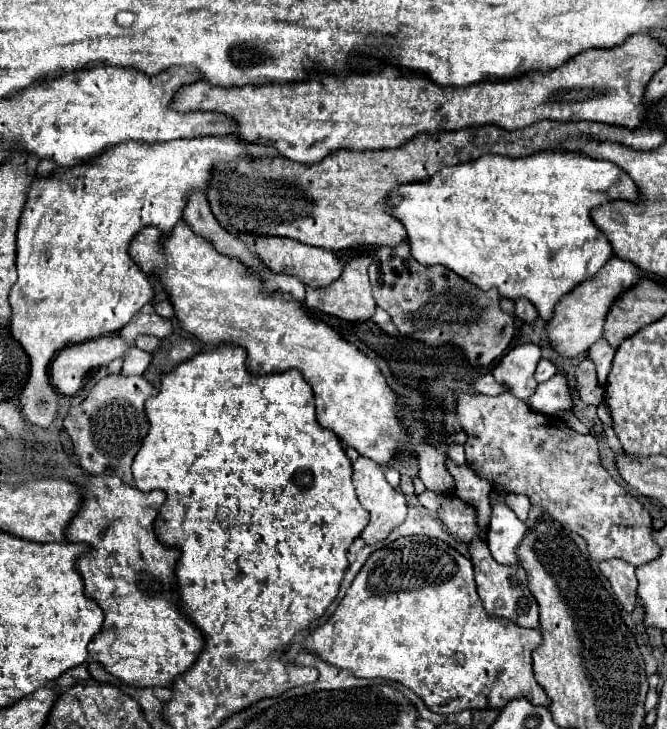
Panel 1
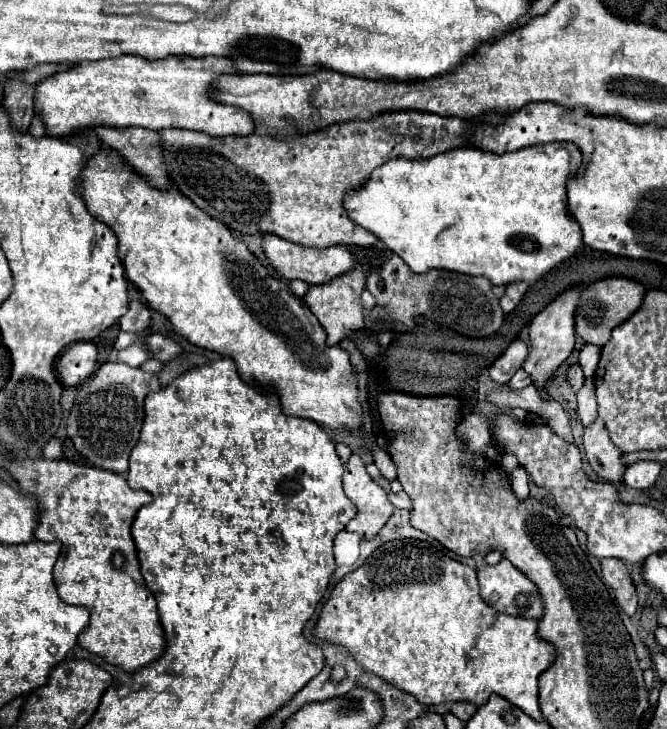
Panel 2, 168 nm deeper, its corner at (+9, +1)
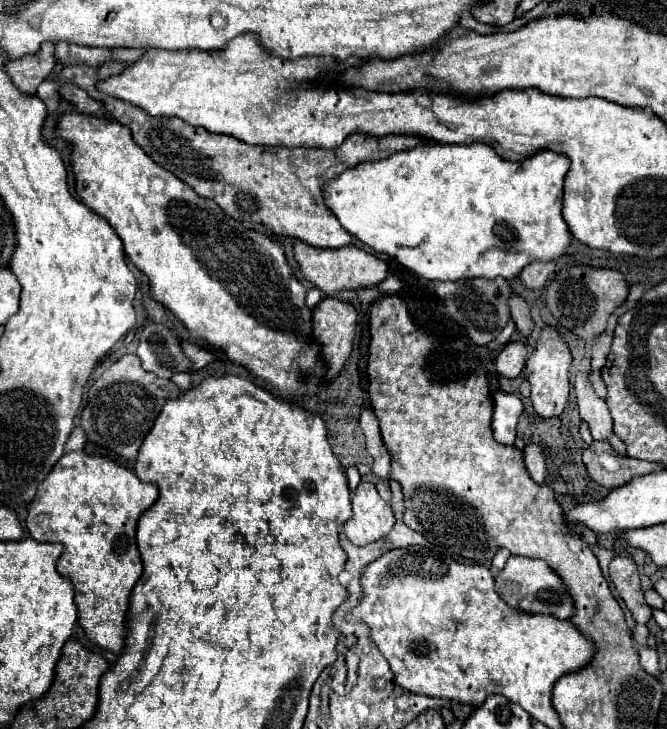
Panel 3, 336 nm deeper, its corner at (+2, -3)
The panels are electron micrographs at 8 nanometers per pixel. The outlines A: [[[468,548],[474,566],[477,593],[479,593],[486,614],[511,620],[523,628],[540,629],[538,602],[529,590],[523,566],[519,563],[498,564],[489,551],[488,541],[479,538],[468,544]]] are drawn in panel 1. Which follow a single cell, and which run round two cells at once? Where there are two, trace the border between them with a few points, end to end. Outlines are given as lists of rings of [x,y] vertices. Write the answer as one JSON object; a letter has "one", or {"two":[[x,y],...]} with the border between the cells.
{"A":"one"}

